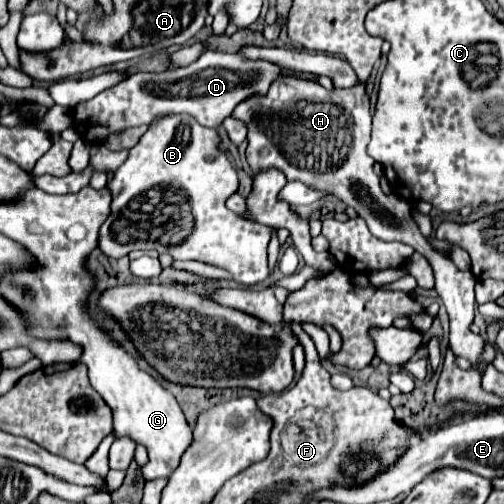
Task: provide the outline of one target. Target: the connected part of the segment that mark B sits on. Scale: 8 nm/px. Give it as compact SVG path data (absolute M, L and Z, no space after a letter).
M171 115L153 121L147 133L129 151L127 161L107 183L113 193L113 203L111 215L99 231L101 251L113 259L119 259L133 249L155 249L159 253L171 253L179 261L203 261L229 271L233 281L243 287L251 287L267 279L267 245L271 239L271 227L253 221L237 221L237 215L225 207L225 199L237 191L239 181L227 155L221 153L217 145L217 131L199 125L191 115Z

